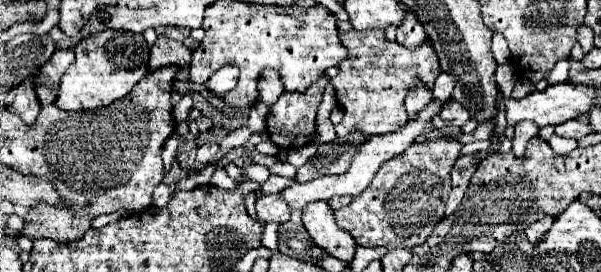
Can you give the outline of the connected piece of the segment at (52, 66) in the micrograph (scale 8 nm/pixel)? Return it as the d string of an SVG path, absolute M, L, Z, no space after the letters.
M56 49L54 55L48 59L48 63L44 63L44 67L40 67L38 75L32 79L40 105L52 105L56 101L60 77L72 63L74 63L74 51Z

